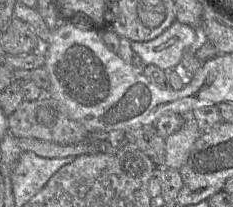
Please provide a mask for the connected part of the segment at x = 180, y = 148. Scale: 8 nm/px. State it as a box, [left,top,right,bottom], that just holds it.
[164,117,201,170]

